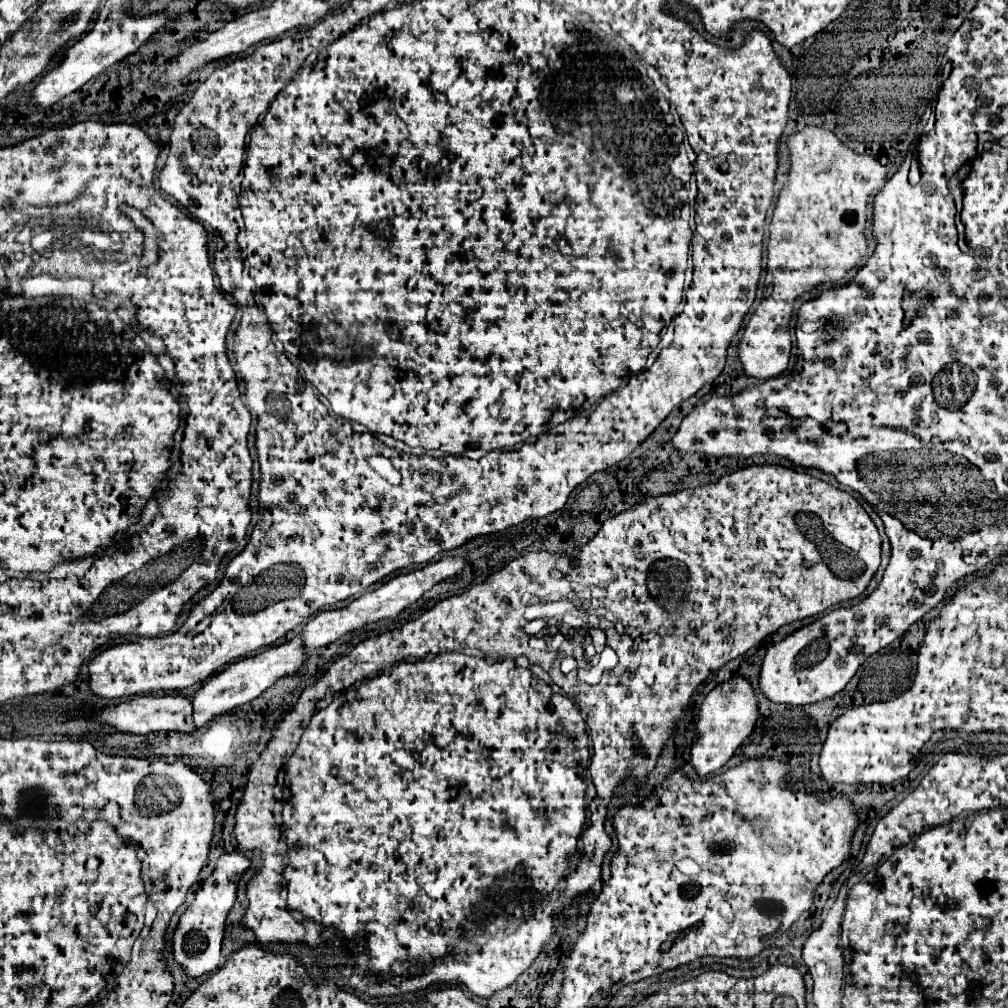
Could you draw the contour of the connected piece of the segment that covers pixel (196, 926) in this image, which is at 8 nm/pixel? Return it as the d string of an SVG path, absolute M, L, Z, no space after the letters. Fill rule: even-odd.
M223 854L217 862L215 872L201 884L193 904L181 914L179 924L173 932L173 960L183 968L185 976L201 978L219 968L221 962L221 940L225 930L227 912L233 908L237 896L237 878L249 868L249 860L241 854Z

